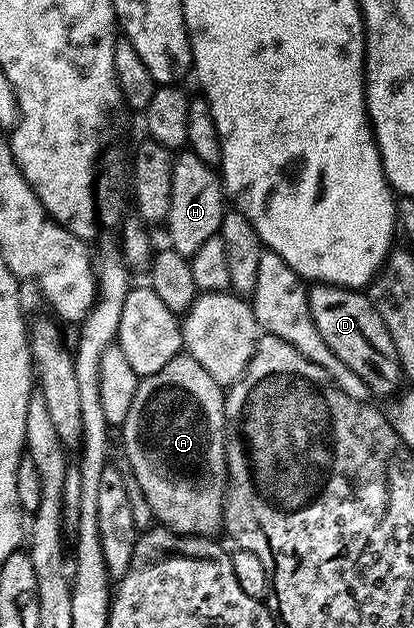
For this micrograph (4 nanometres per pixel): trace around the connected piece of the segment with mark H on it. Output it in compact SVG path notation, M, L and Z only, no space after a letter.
M178 154L173 161L171 181L171 209L167 220L169 227L168 246L183 256L192 257L203 241L207 241L221 230L221 222L227 212L227 196L223 180L210 164L204 163L198 155Z

